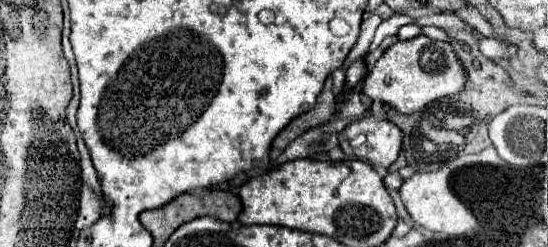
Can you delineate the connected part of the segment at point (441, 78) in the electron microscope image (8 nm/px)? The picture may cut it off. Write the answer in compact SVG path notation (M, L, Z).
M418 35L408 41L396 41L376 61L372 71L364 79L364 93L374 99L392 105L400 113L414 113L424 105L450 97L464 87L464 69L454 55L450 43L434 41L426 35Z

